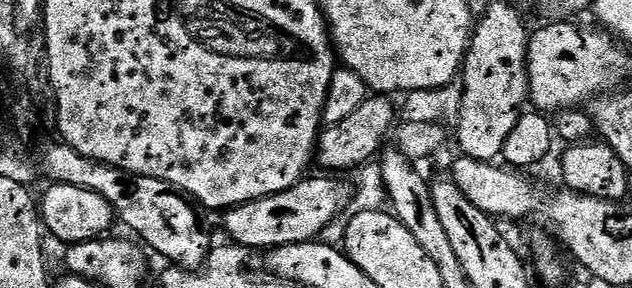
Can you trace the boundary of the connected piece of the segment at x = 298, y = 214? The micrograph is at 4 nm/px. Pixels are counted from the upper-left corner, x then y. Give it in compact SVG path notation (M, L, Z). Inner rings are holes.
M307 176L287 192L272 194L242 206L235 206L224 211L225 230L241 246L250 246L253 250L268 252L277 246L312 242L320 239L321 234L351 202L351 186L340 182L337 176L321 176L312 178Z

